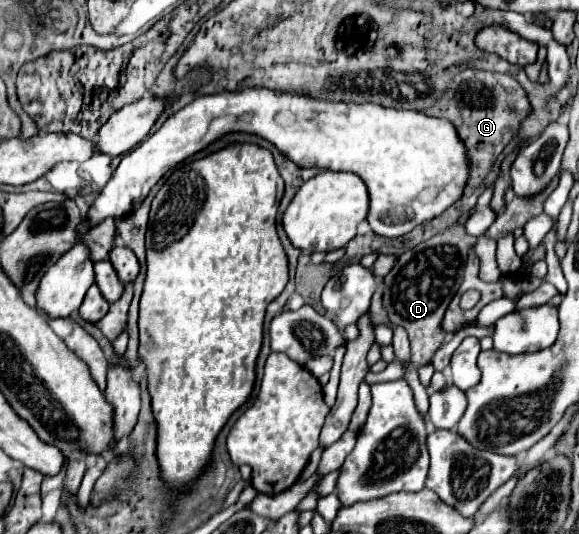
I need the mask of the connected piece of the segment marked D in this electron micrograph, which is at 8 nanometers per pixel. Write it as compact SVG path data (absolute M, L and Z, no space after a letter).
M454 224L444 232L420 242L416 248L404 252L392 270L384 278L384 308L394 326L402 326L408 332L412 346L412 362L422 366L432 360L432 354L442 346L446 332L440 322L450 304L450 298L460 288L462 260L472 252L476 238L466 234L462 224Z

